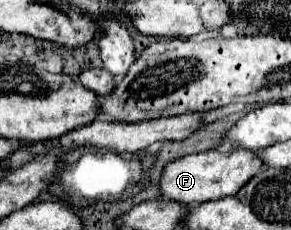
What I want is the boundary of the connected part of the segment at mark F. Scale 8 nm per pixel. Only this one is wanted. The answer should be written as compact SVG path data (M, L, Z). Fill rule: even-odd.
M206 150L198 154L190 154L184 158L176 158L168 162L162 170L162 178L158 184L158 192L164 200L172 200L184 206L194 206L208 200L218 200L230 194L236 194L258 170L262 168L262 162L258 156L250 150Z

